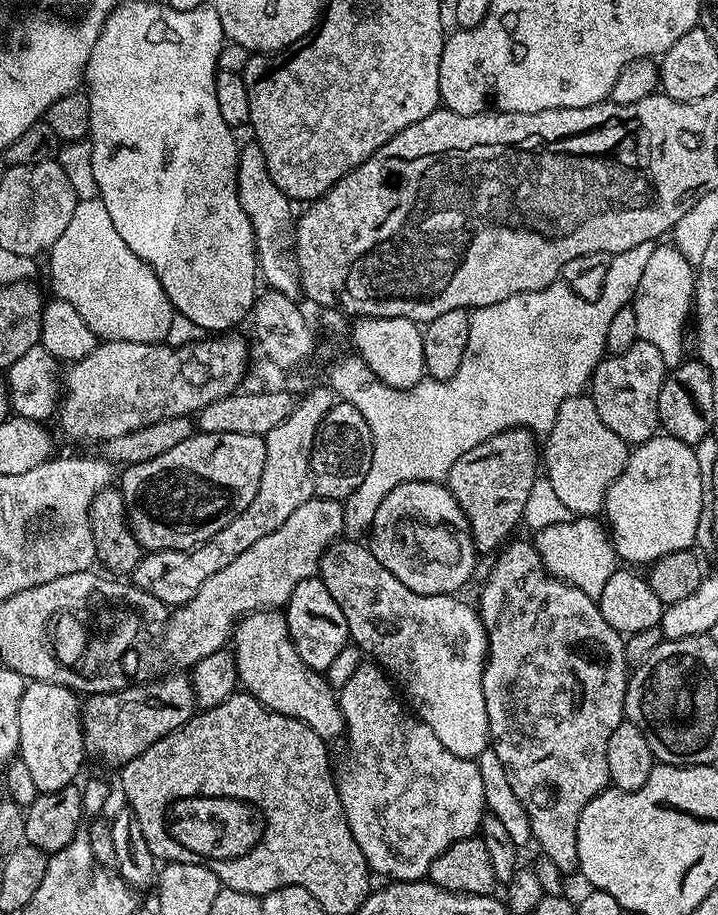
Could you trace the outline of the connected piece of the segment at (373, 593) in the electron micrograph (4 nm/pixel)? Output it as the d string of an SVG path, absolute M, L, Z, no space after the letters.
M347 538L336 541L324 552L320 560L320 571L318 573L319 579L326 586L326 590L330 591L330 596L334 598L334 602L338 602L338 606L346 618L346 626L348 627L351 643L355 644L361 653L368 655L369 652L372 655L369 657L379 664L385 673L398 685L399 691L406 697L411 711L419 716L422 722L426 722L426 726L430 726L430 730L434 730L434 735L438 738L438 742L442 742L442 746L446 746L446 750L450 750L450 754L458 754L458 758L475 760L476 757L483 754L490 747L486 698L482 694L484 660L488 656L488 635L480 621L479 611L473 605L471 608L466 601L459 600L461 597L456 594L451 596L427 596L426 594L418 594L416 591L410 590L409 587L403 586L402 582L398 581L394 574L390 573L390 570L387 570L374 558L371 549L367 545L362 545L361 541L352 541Z

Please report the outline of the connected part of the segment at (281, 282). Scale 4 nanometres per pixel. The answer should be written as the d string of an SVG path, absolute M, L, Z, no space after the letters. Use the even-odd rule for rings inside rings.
M255 144L245 145L240 151L238 166L239 202L246 211L250 222L255 226L257 267L261 279L271 291L282 293L291 300L301 297L300 271L294 253L295 237L292 231L294 212L292 202L282 190L273 184L267 169L266 158Z

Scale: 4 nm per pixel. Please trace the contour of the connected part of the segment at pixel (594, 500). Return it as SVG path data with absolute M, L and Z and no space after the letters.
M591 395L566 398L545 440L548 441L542 444L542 468L548 471L546 479L554 486L561 502L572 511L573 517L603 513L606 494L622 474L630 448L606 422L602 422L602 418L598 418Z

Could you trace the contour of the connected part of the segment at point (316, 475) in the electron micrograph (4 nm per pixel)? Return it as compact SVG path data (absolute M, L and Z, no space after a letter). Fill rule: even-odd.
M337 402L322 418L316 441L312 447L312 491L322 500L343 500L358 486L362 486L362 478L366 478L366 470L370 470L372 457L372 435L370 426L366 426L366 418L362 418L362 410L354 410L354 406Z

